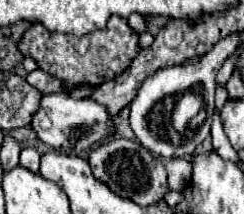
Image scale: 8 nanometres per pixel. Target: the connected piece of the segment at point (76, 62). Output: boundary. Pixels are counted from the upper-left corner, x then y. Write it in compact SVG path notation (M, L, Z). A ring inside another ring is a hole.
M111 16L103 30L93 30L81 38L73 34L53 34L43 24L33 24L19 42L19 50L23 56L35 58L39 68L47 74L65 80L69 88L75 88L79 84L99 86L103 82L113 80L131 64L131 60L141 50L137 40L139 36L127 26L127 20Z

